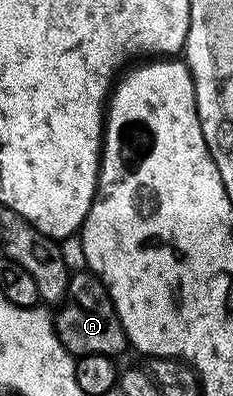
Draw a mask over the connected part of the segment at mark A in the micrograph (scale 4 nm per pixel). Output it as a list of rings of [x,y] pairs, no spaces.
[[[92,271],[74,272],[69,279],[69,290],[55,313],[57,338],[74,358],[87,355],[107,355],[114,359],[127,349],[129,340],[123,331],[123,323],[109,298],[107,287]]]

